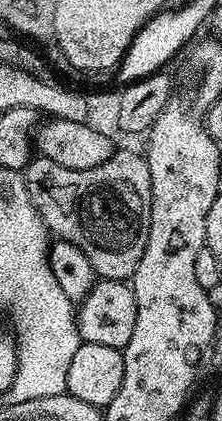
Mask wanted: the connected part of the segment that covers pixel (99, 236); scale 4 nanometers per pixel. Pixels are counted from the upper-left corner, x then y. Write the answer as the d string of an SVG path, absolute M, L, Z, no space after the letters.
M119 149L111 158L104 160L104 164L87 170L60 168L60 164L52 160L34 156L26 165L24 177L28 196L32 196L36 212L55 239L76 244L76 248L80 248L80 252L88 256L88 264L92 264L99 279L111 278L117 282L133 279L140 264L140 256L144 256L144 248L148 244L152 208L152 180L148 164L141 153L129 154L128 151Z

